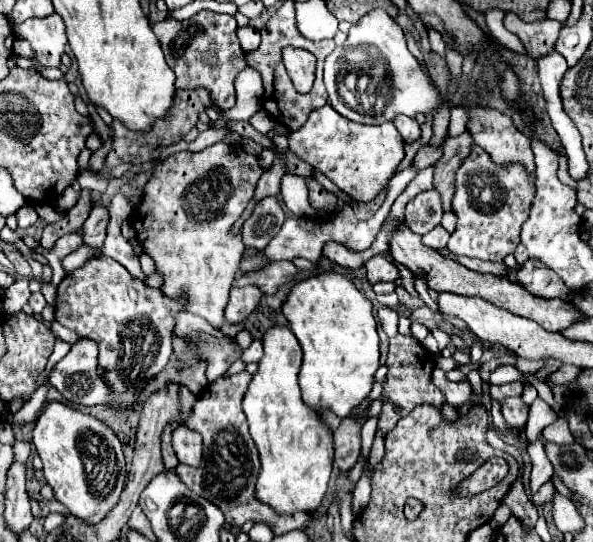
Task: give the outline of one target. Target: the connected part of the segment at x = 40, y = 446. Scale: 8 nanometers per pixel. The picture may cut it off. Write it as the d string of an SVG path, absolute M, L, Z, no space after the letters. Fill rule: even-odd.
M47 402L33 428L33 446L43 460L43 474L45 474L47 484L53 488L55 498L61 504L65 504L71 514L87 520L89 524L97 524L117 504L121 490L125 486L127 470L125 470L121 442L107 424L103 424L95 416L67 408L63 402Z

